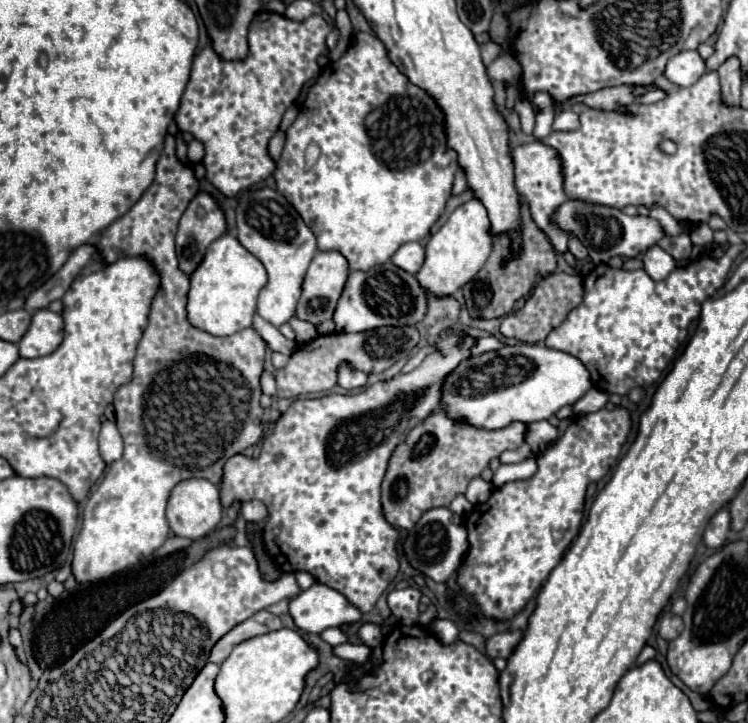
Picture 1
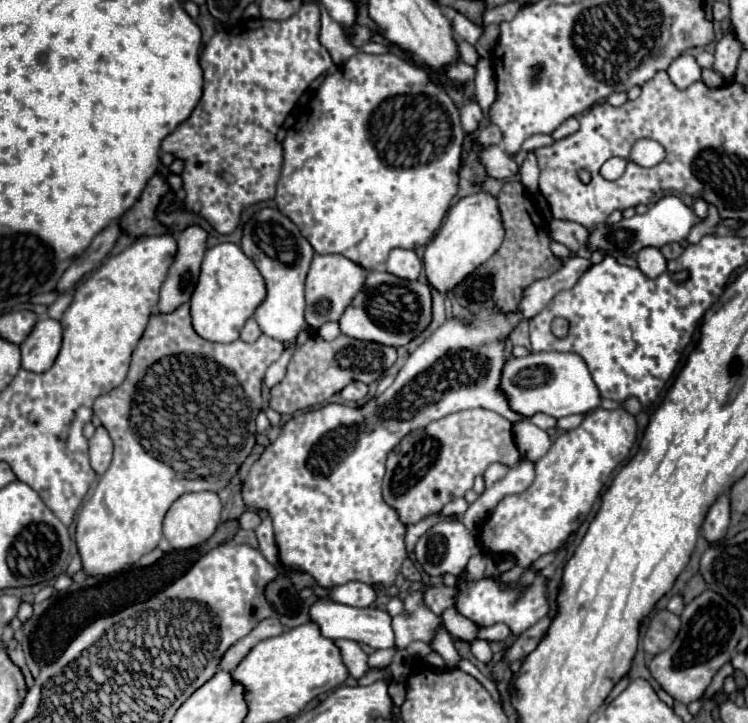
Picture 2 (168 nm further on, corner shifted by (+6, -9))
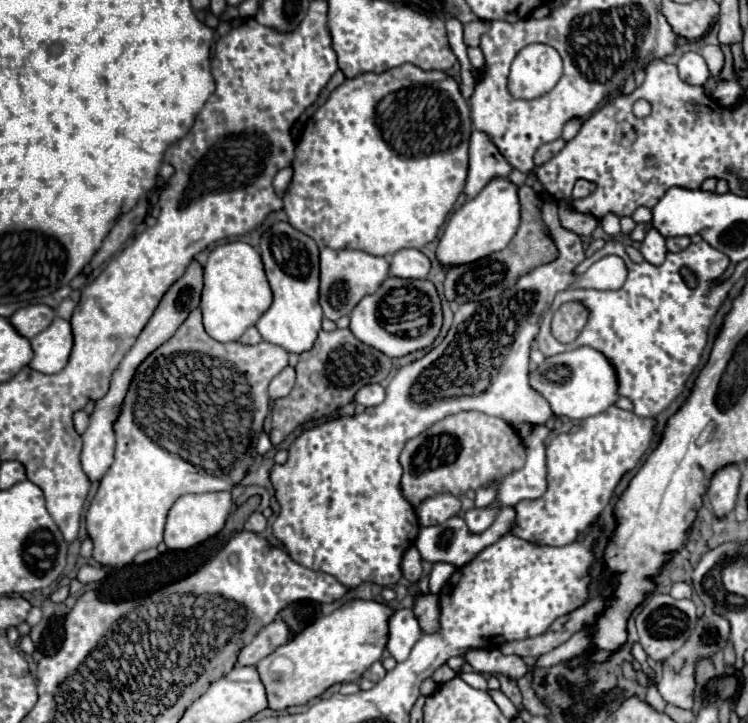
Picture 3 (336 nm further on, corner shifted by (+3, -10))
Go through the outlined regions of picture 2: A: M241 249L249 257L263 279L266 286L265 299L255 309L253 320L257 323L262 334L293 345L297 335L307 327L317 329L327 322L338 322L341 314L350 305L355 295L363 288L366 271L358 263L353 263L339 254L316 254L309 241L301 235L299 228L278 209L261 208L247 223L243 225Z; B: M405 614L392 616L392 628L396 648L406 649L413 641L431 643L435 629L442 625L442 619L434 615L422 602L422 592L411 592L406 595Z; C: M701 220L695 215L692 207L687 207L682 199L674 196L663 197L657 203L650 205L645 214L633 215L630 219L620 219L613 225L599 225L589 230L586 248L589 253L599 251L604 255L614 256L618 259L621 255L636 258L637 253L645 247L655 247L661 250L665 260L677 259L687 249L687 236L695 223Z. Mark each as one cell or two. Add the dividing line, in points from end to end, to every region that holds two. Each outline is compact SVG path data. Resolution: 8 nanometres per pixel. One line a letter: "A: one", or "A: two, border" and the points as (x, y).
A: two, border (315, 253), (309, 264), (303, 284), (303, 298), (305, 300), (303, 318), (308, 326)
B: one
C: two, border (686, 240), (668, 242), (659, 248)

